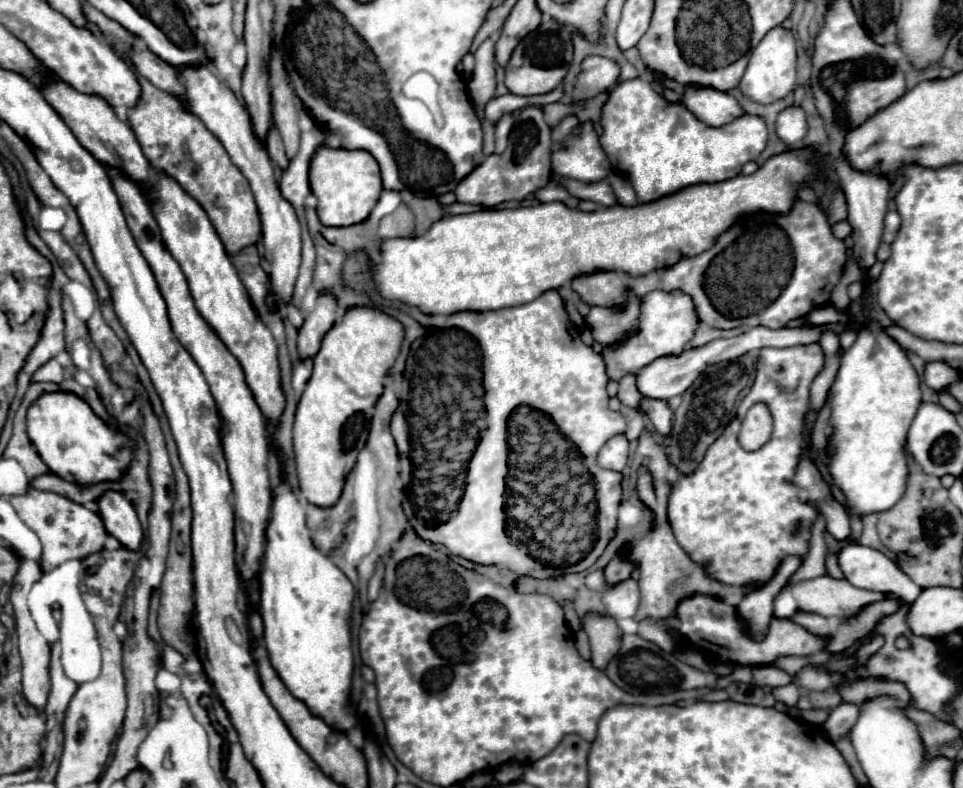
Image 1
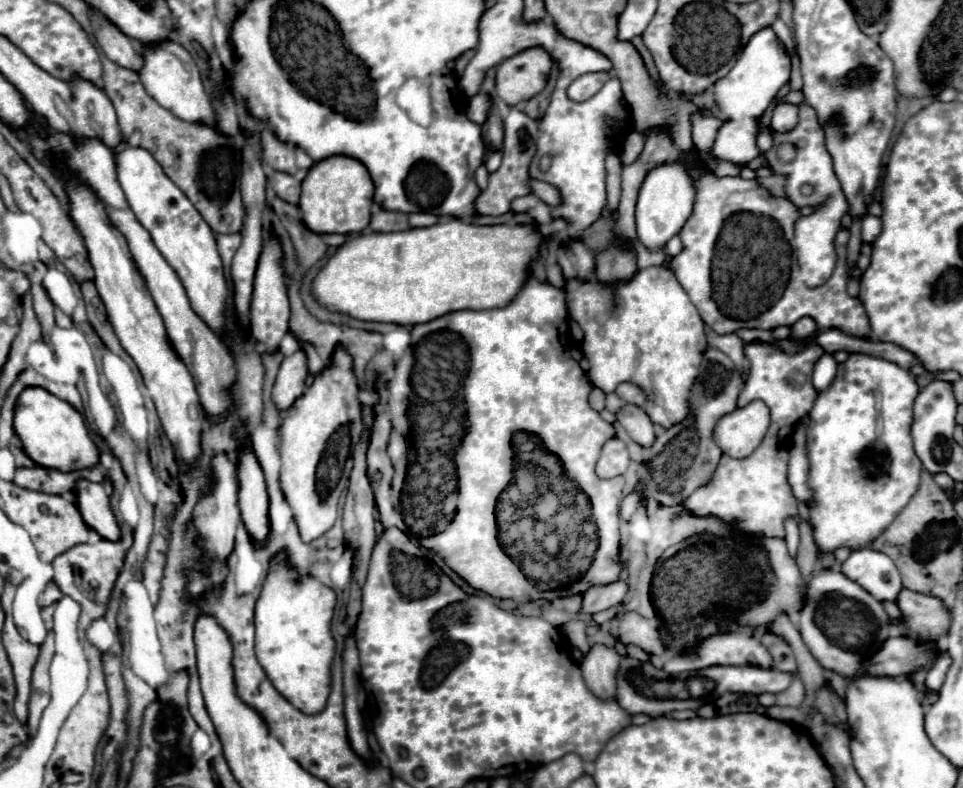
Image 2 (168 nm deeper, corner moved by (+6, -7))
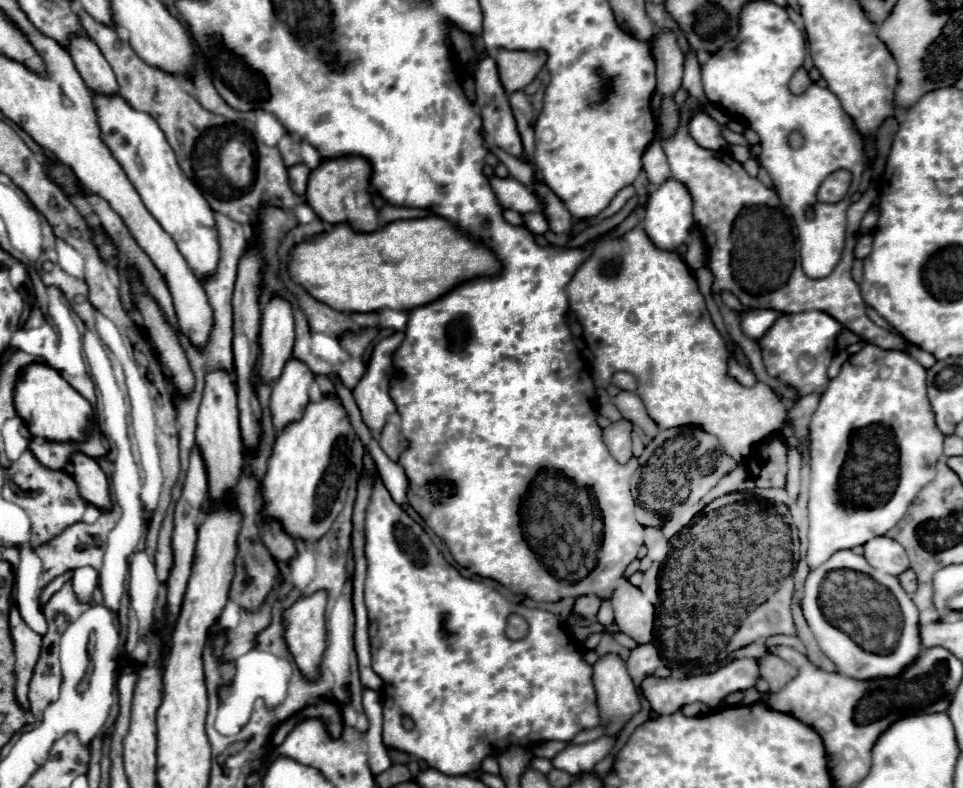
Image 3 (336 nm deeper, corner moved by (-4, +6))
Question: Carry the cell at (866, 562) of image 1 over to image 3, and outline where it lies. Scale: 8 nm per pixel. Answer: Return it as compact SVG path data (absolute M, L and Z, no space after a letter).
M888 536L868 540L864 544L864 558L872 568L892 576L900 576L904 570L908 570L906 550Z

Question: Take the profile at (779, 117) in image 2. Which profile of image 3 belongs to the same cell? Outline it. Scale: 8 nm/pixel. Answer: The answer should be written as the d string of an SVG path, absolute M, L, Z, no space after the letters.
M800 68L800 70L796 70L796 74L790 80L790 92L792 94L804 94L810 84L812 84L812 80L808 78L808 72L804 68Z

